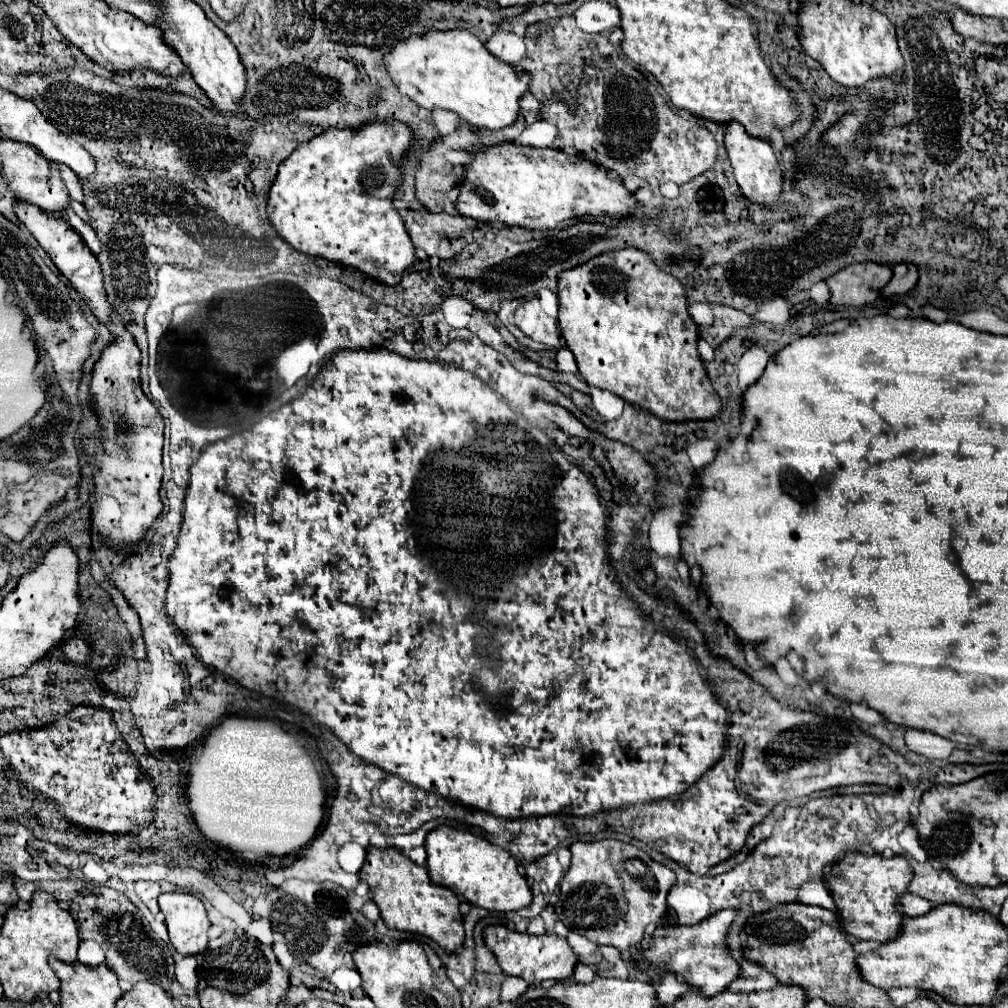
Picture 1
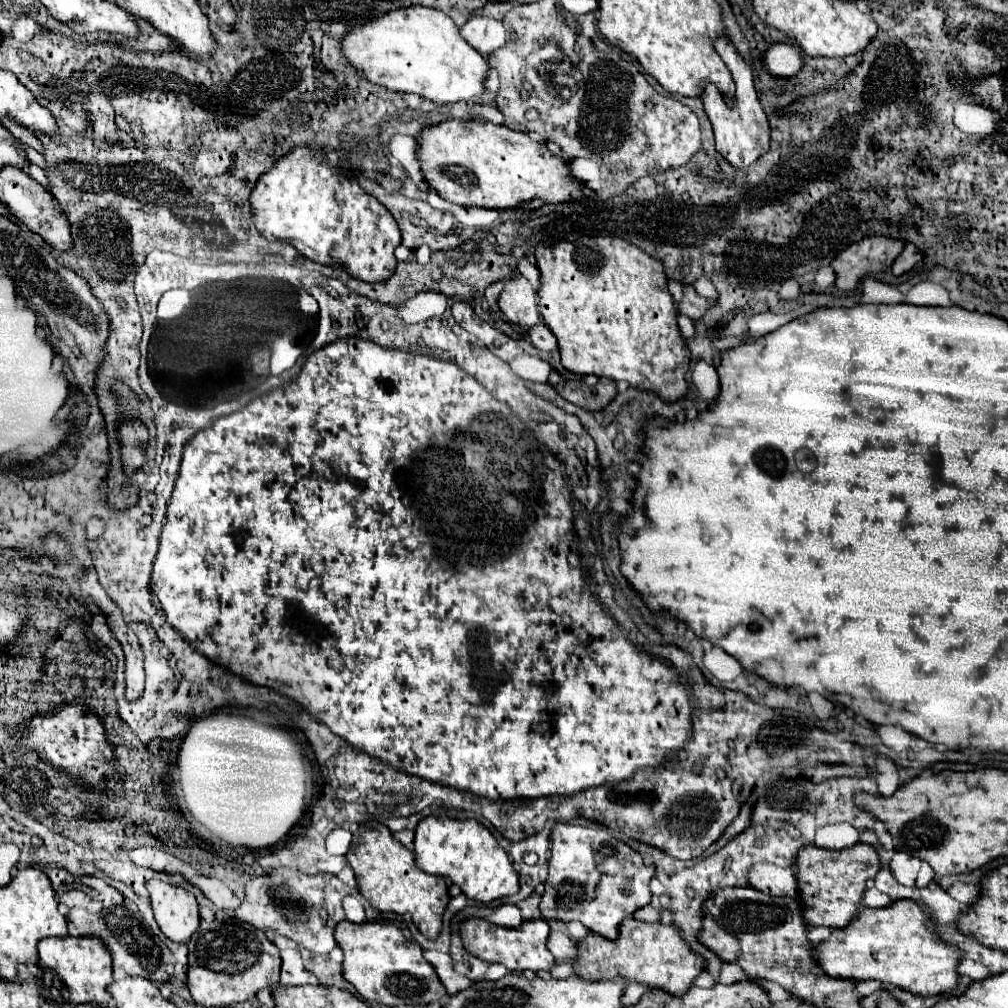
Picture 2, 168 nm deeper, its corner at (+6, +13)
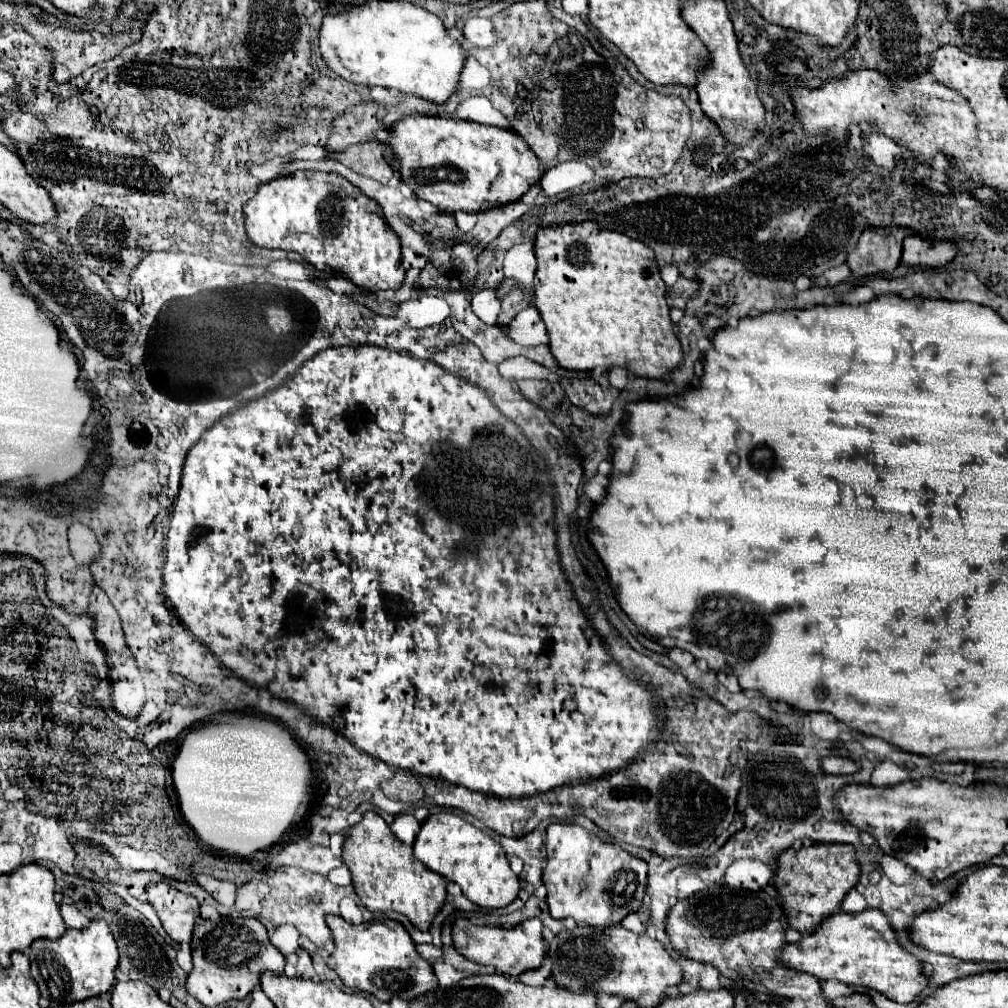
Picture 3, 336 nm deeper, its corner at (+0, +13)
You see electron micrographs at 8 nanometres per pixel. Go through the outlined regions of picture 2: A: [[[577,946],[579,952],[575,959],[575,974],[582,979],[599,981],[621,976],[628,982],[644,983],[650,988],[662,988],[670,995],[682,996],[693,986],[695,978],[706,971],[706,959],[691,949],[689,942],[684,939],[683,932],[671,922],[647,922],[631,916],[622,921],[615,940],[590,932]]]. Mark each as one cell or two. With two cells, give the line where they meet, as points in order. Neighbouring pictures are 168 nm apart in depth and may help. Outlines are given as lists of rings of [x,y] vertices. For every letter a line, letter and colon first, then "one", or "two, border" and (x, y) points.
A: one

